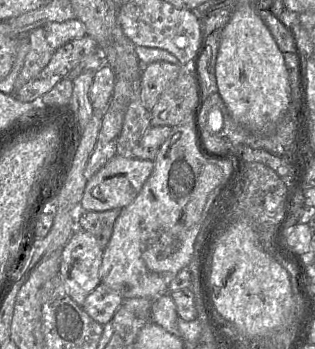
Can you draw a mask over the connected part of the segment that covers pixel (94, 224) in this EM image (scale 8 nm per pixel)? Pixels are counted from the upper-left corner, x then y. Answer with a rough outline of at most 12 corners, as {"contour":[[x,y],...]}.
{"contour":[[121,209],[79,211],[76,227],[104,249]]}

